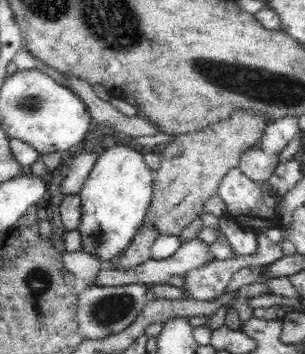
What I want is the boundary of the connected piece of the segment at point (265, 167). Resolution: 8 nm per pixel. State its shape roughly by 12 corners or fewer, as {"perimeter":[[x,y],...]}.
{"perimeter":[[254,146],[240,156],[238,168],[256,184],[266,184],[278,154]]}

